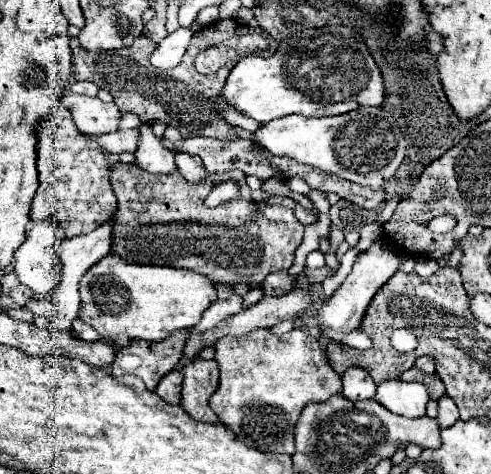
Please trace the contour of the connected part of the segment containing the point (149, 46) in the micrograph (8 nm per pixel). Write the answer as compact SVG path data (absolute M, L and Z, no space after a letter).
M220 19L208 27L202 27L194 39L190 41L188 51L182 57L182 63L170 71L158 71L150 65L148 57L156 49L156 43L148 39L146 35L140 35L130 47L118 49L118 51L86 51L80 47L78 39L70 39L72 47L72 71L76 81L92 81L100 89L110 91L114 97L114 103L118 105L120 113L136 113L142 123L154 123L154 121L166 121L170 127L178 127L182 135L206 135L214 139L236 139L236 135L230 131L230 125L220 117L222 107L216 101L210 101L212 97L222 95L224 81L228 77L228 71L232 63L226 63L220 71L212 75L200 75L194 67L194 59L200 51L210 49L214 45L220 45L222 41L240 35L244 27L234 19Z

